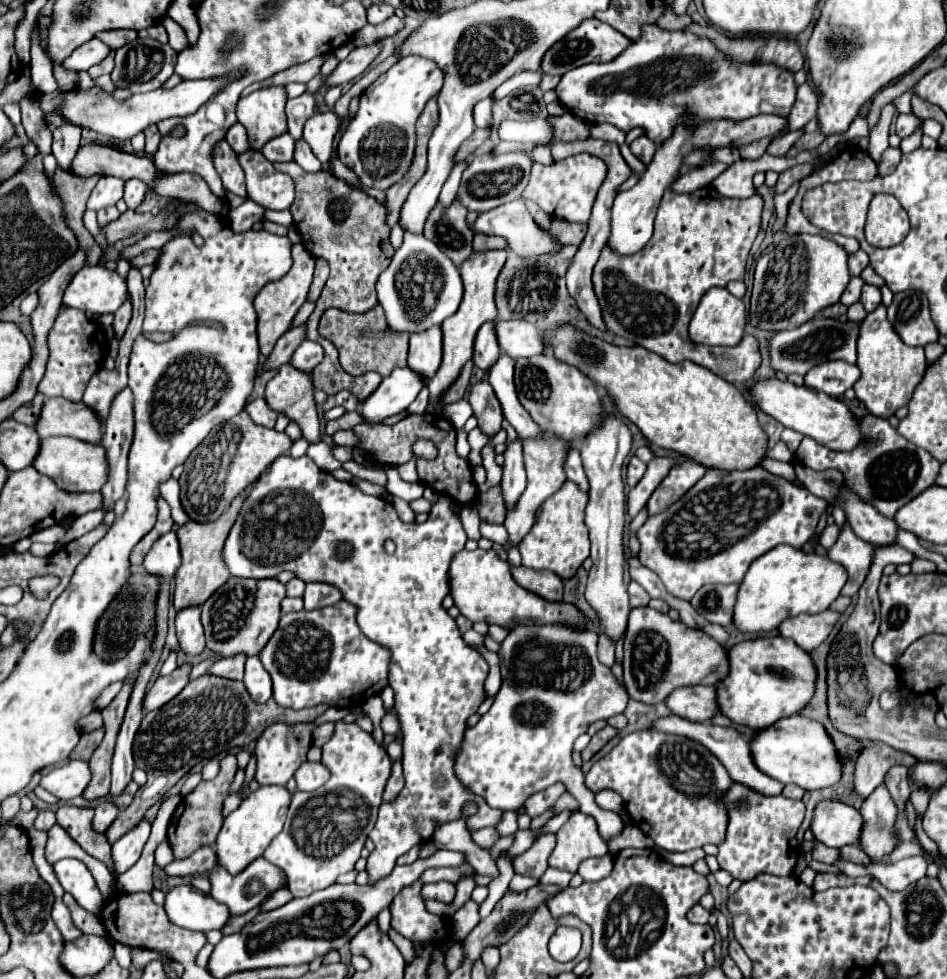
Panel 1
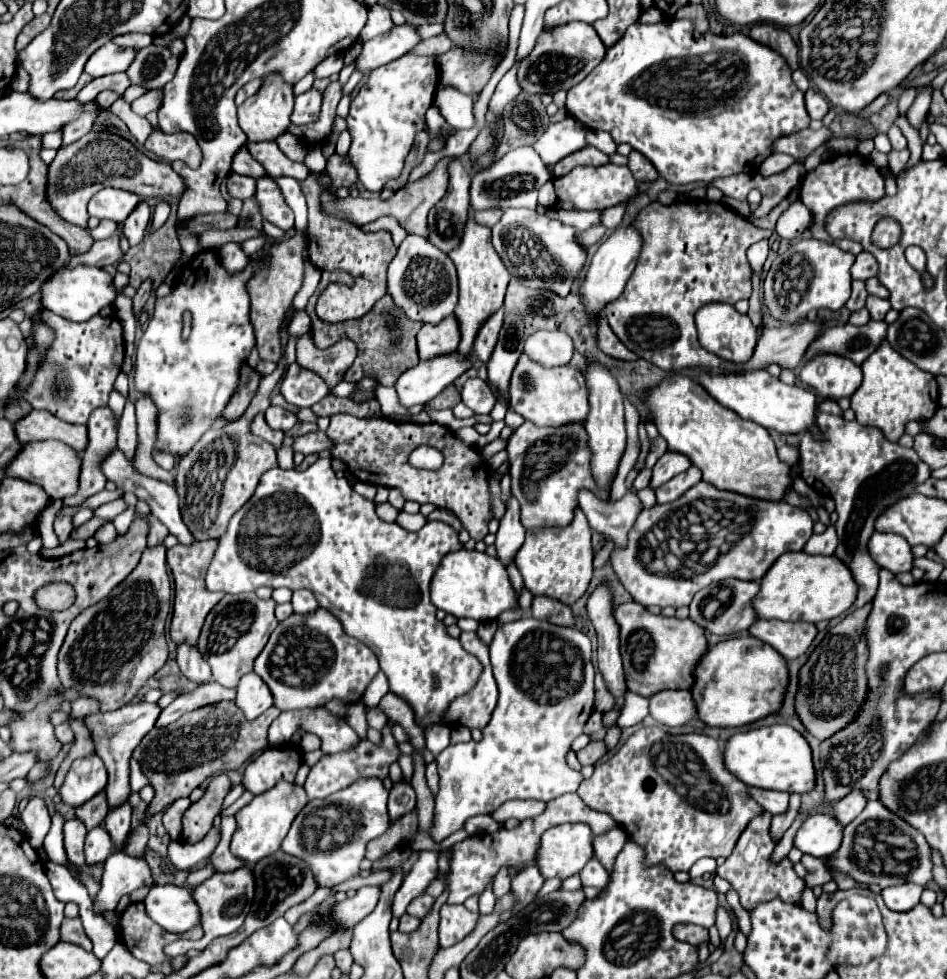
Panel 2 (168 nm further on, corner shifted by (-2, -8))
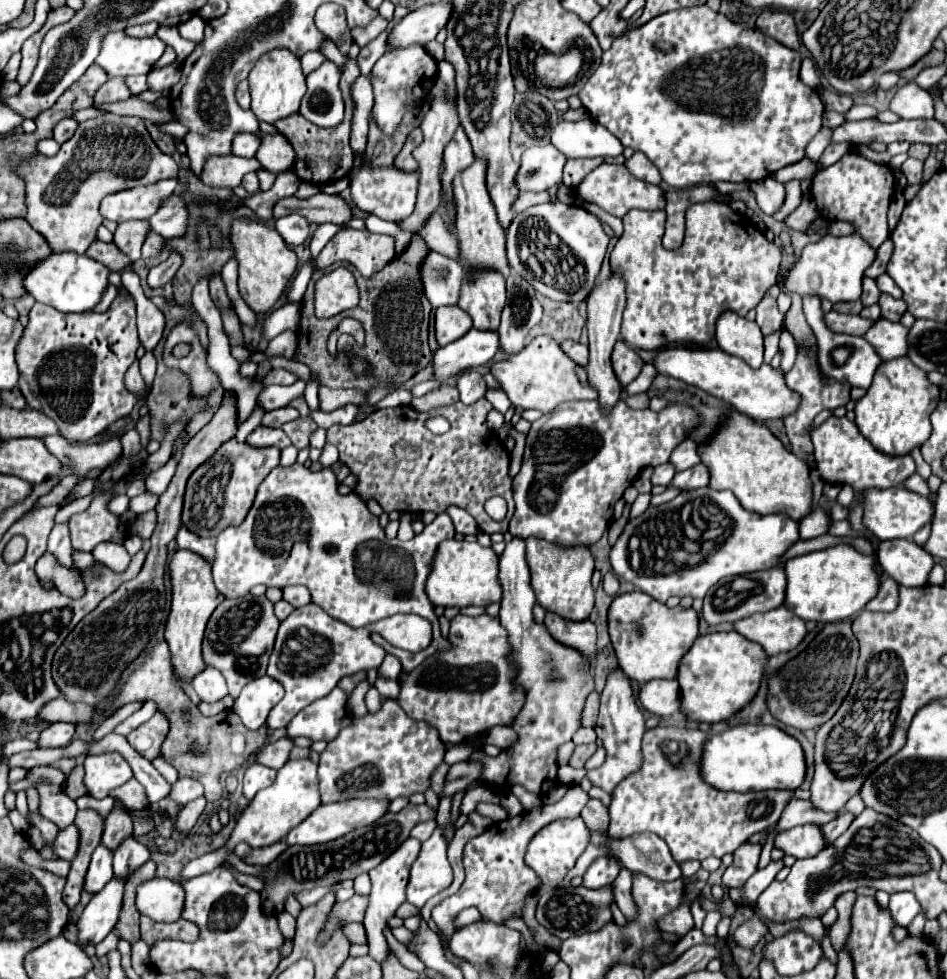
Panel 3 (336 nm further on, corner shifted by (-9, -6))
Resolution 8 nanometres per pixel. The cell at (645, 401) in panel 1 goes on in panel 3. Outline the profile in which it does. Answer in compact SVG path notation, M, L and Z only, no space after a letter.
M730 412L710 442L700 446L702 462L710 470L712 490L732 490L740 504L758 514L782 512L800 522L812 514L810 468L802 458L788 452L764 426L740 412Z

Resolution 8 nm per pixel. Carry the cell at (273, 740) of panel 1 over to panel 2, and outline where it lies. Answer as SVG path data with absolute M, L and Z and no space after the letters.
M285 744L281 748L263 750L243 774L243 784L253 794L263 794L273 788L279 780L293 782L299 766L303 764L303 756L297 746Z

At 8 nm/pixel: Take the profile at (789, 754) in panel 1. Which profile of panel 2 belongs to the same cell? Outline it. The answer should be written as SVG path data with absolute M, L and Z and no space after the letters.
M787 724L763 726L759 730L739 732L727 740L725 766L743 782L767 790L785 790L805 794L815 788L815 766L809 742Z

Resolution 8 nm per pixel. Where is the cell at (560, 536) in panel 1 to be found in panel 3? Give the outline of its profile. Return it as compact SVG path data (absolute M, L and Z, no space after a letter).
M528 538L526 540L526 560L530 566L530 584L536 594L536 602L548 610L558 614L564 620L588 620L594 608L594 590L590 584L594 572L594 560L588 548L574 546L562 548L550 542Z

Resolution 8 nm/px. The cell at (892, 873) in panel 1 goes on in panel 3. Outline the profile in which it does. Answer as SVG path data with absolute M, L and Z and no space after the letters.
M898 892L898 894L890 896L888 910L892 914L892 920L898 926L906 928L914 920L914 916L920 912L920 904L916 902L916 898L910 892Z

